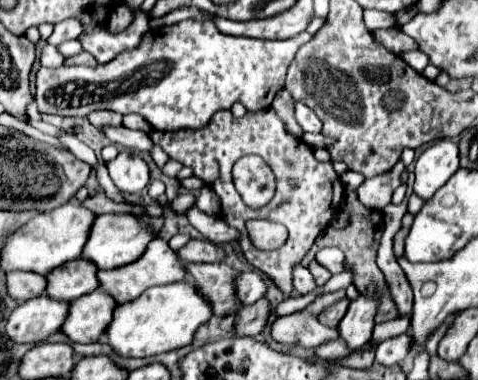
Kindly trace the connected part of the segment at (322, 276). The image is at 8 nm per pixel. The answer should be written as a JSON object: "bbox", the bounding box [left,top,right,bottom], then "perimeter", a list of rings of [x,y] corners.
{"bbox":[309,261,331,287],"perimeter":[[[311,261],[309,271],[315,275],[315,281],[319,283],[319,287],[323,287],[323,285],[331,279],[331,271],[327,271],[327,267],[323,267],[323,265],[317,263],[317,261]]]}

